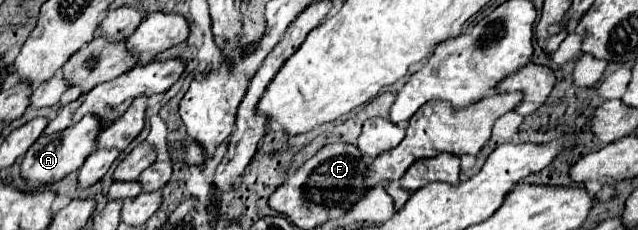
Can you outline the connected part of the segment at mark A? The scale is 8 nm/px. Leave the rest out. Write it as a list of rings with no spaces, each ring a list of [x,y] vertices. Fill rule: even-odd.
[[[87,114],[83,116],[79,122],[75,122],[73,126],[65,128],[63,132],[53,132],[53,134],[43,134],[41,138],[37,138],[37,142],[27,150],[23,164],[21,164],[21,176],[25,178],[25,184],[29,188],[39,188],[39,186],[47,186],[53,182],[59,182],[65,174],[79,170],[81,162],[85,162],[85,158],[95,152],[95,140],[97,134],[103,130],[103,122],[101,118]]]

